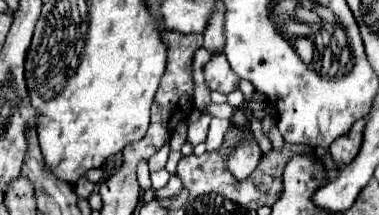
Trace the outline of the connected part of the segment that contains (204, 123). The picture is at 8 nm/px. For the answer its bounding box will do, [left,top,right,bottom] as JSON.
[188,112,212,146]

